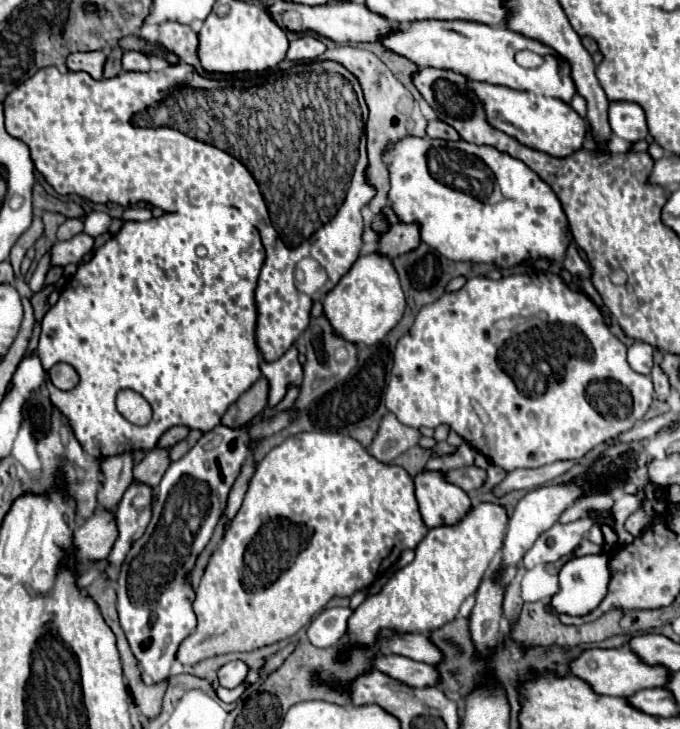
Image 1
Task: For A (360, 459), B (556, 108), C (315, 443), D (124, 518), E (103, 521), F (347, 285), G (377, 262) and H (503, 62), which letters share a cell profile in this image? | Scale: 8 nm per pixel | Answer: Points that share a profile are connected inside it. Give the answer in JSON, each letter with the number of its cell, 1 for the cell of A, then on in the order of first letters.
{"A":1,"B":2,"C":1,"D":3,"E":4,"F":5,"G":5,"H":6}

